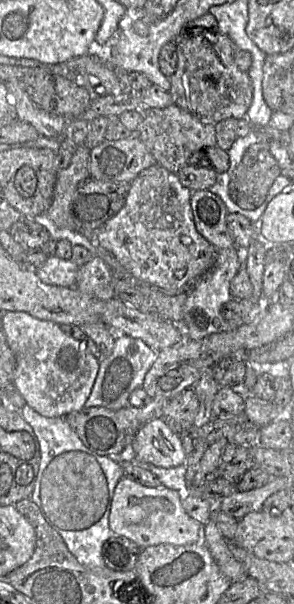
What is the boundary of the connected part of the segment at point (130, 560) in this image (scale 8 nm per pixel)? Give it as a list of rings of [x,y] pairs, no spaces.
[[[111,536],[102,547],[102,556],[107,568],[125,572],[133,570],[143,548],[126,537]]]

